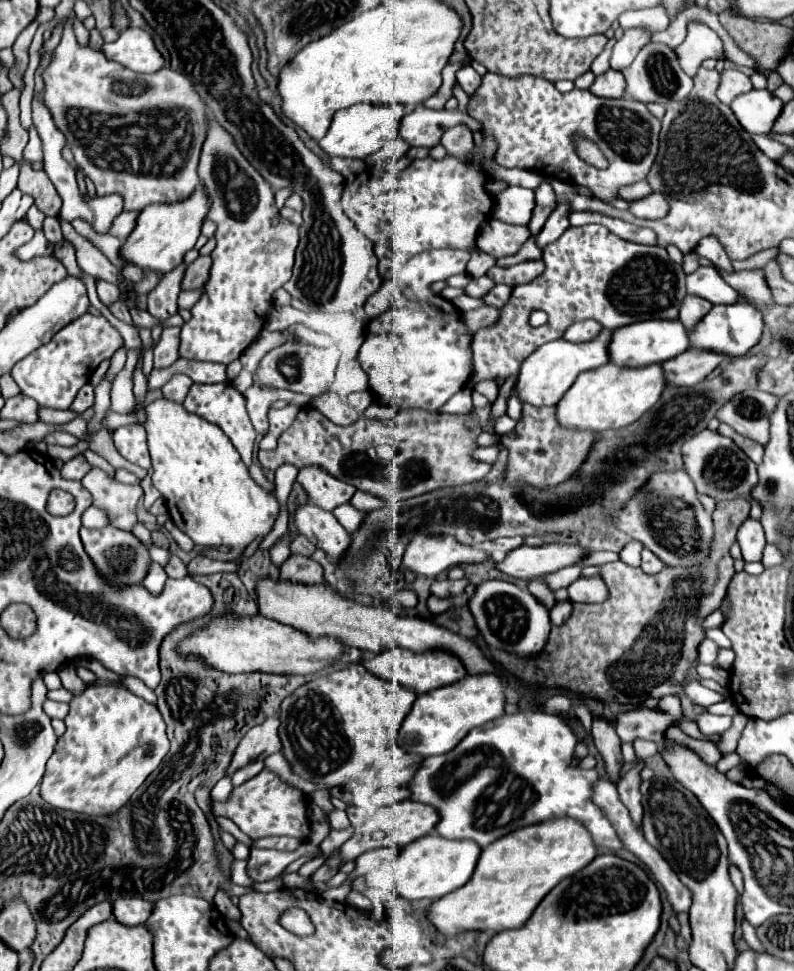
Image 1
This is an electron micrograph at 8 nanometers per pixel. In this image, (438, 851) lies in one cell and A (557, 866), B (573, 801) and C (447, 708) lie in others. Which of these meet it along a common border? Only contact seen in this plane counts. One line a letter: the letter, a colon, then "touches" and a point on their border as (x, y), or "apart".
A: touches (462, 884)
B: touches (458, 840)
C: apart

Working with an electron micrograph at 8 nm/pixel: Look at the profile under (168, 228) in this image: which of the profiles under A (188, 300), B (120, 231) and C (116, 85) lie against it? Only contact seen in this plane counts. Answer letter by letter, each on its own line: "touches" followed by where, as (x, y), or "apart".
A: apart
B: touches (133, 229)
C: touches (172, 202)

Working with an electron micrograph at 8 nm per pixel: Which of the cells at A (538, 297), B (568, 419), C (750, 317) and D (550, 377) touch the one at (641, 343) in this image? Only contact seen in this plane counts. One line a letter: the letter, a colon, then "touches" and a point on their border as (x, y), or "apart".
A: touches (644, 320)
B: touches (632, 367)
C: touches (687, 339)
D: touches (607, 346)

